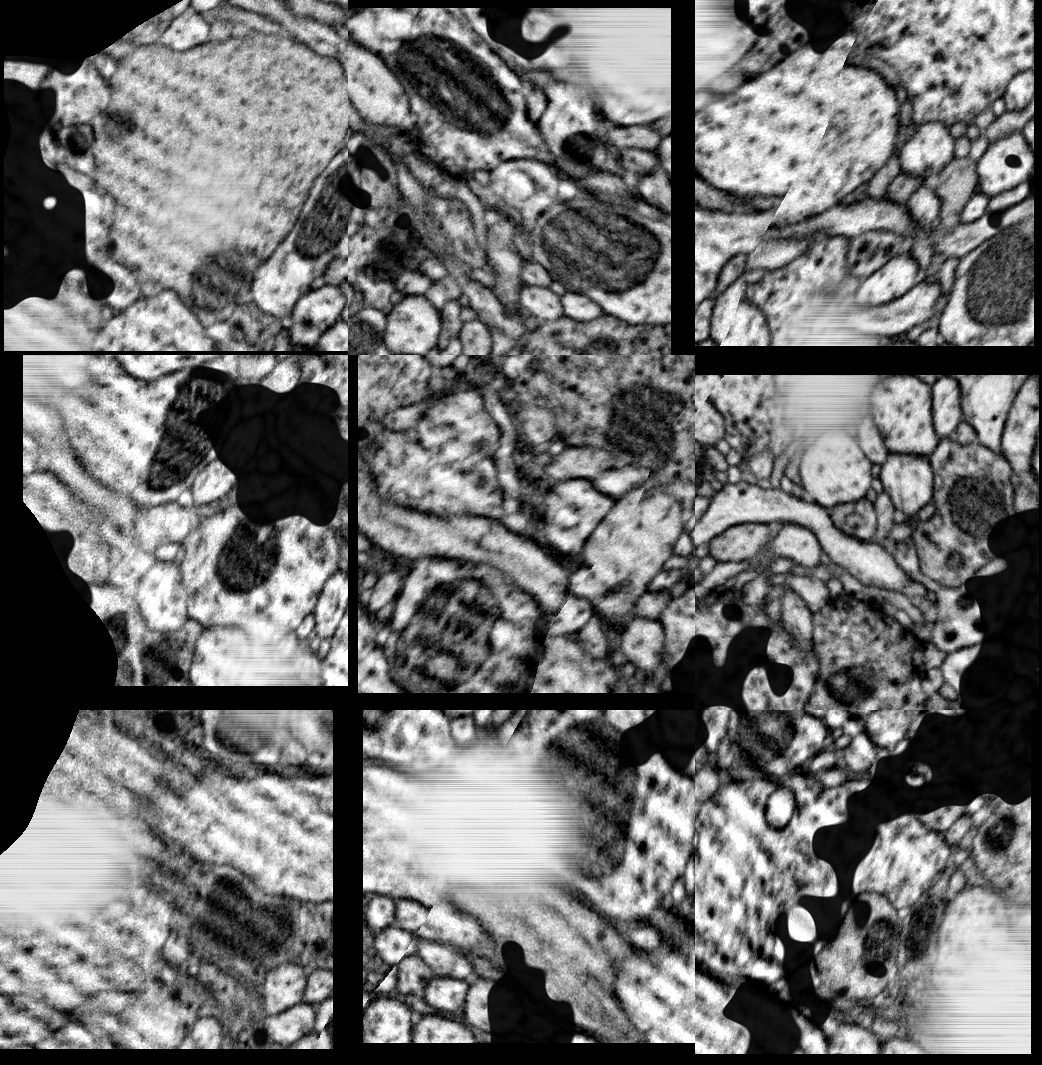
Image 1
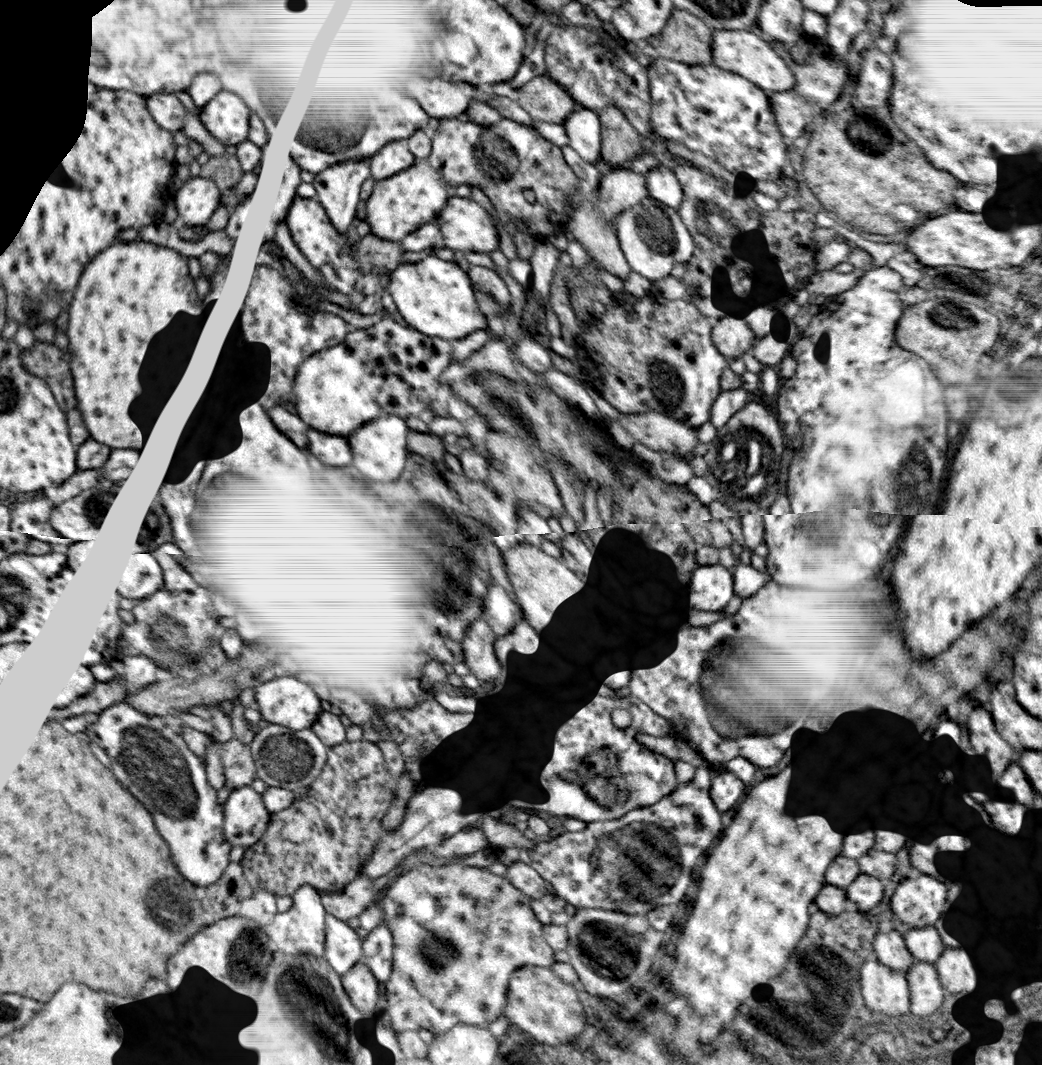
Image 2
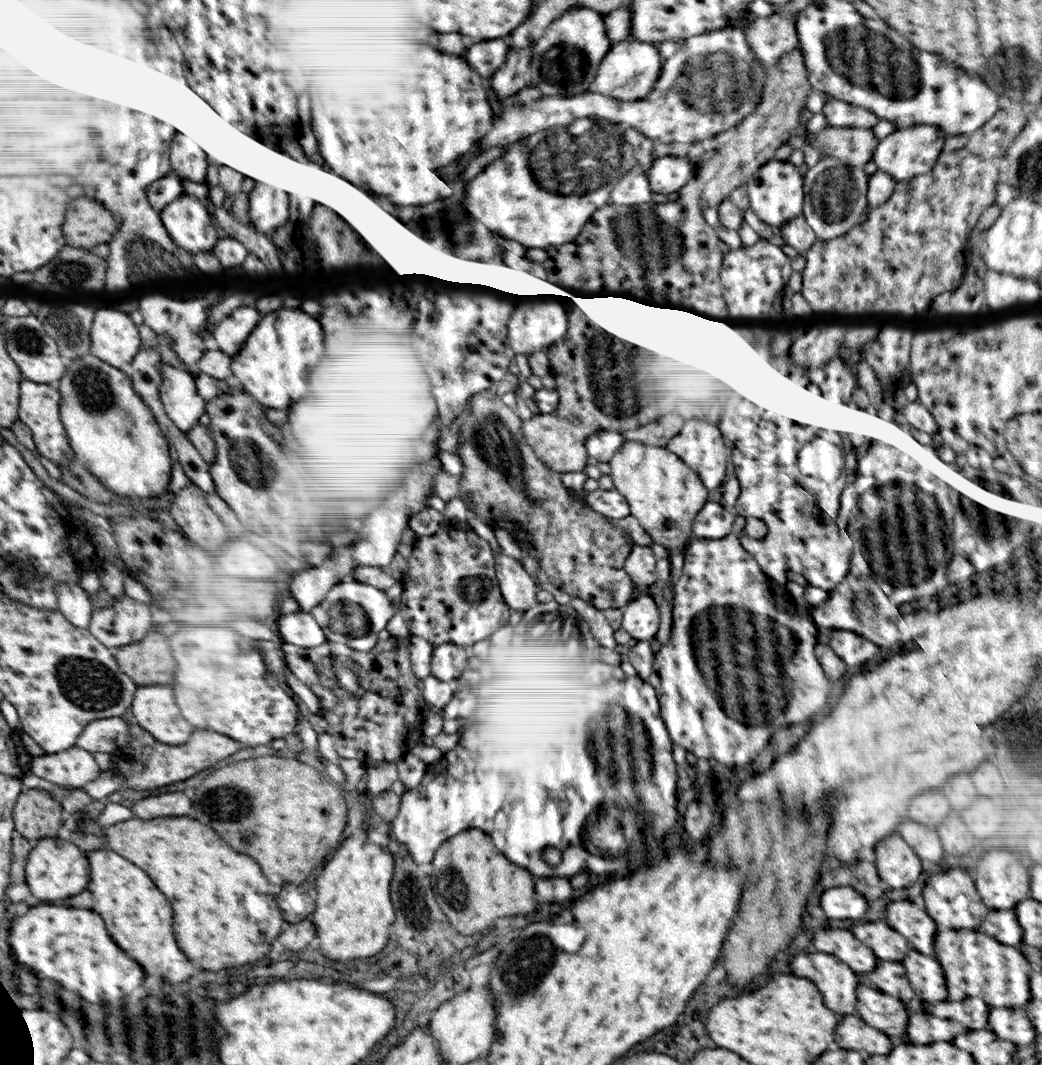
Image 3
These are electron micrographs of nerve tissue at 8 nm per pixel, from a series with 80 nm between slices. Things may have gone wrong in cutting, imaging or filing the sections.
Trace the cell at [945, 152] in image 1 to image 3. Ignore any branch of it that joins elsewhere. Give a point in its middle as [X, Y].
[269, 203]

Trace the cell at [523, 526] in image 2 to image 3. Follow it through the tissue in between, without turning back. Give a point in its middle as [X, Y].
[603, 445]

